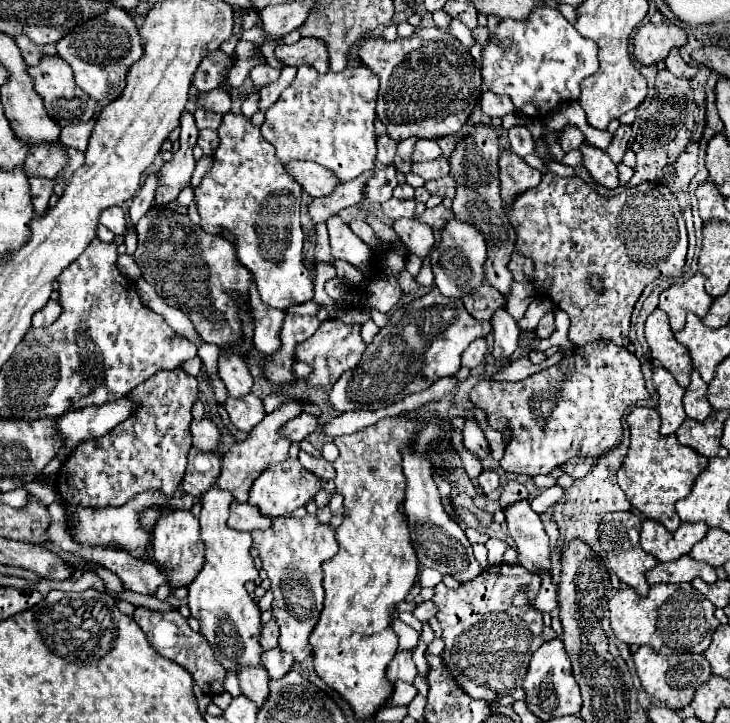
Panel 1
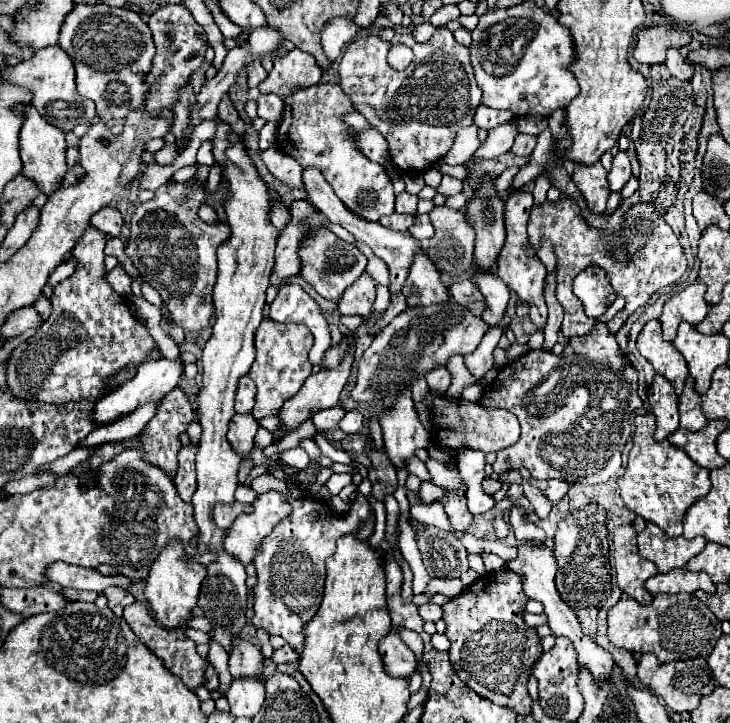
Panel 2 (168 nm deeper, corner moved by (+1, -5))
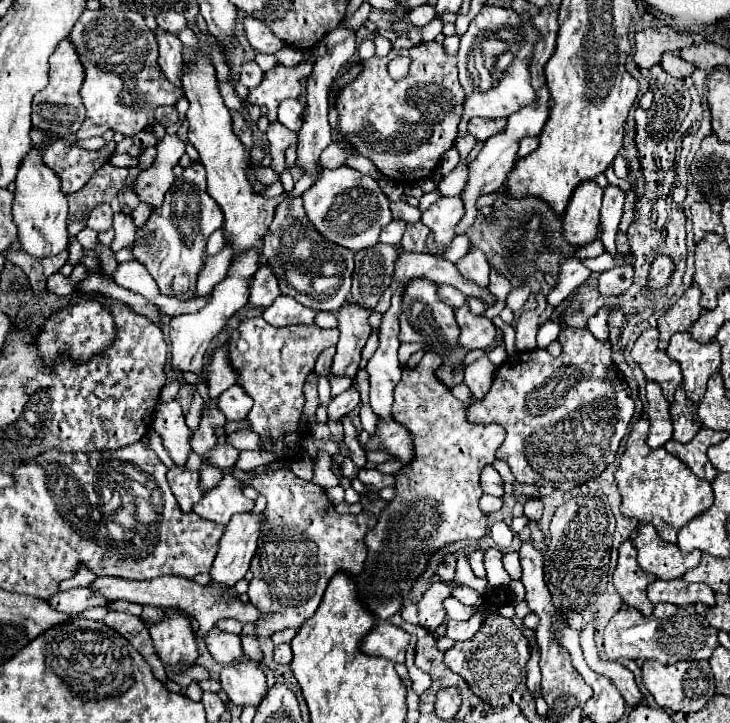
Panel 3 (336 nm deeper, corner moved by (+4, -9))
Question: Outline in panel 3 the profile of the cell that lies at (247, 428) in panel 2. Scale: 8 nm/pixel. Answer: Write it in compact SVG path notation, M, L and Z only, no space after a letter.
M221 443L217 445L217 449L213 453L209 453L209 461L213 461L213 465L221 467L221 469L227 469L227 467L233 467L235 461L239 457L239 449L235 449L231 443Z

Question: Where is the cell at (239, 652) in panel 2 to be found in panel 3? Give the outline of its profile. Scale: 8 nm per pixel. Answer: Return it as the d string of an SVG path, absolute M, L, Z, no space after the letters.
M211 629L207 633L207 649L213 655L213 659L221 665L231 665L243 659L243 649L241 649L241 637L233 635L233 633L225 633L225 631L217 631Z

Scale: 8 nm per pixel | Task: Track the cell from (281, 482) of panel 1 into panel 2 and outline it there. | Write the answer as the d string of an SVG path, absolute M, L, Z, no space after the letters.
M268 491L258 497L252 513L240 513L224 539L224 551L242 565L252 563L262 539L290 513L290 503L284 495Z

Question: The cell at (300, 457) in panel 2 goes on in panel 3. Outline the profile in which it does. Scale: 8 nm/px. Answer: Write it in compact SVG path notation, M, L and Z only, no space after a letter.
M241 451L239 459L237 459L237 467L243 471L251 471L259 465L267 465L271 461L279 461L279 457L275 453L261 453L261 451Z

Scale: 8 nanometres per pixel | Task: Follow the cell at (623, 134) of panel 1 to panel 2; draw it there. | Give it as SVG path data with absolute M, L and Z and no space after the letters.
M620 151L614 157L612 169L608 173L608 183L610 183L610 191L622 191L622 187L628 183L628 179L632 177L632 169L630 169L630 159L624 151Z

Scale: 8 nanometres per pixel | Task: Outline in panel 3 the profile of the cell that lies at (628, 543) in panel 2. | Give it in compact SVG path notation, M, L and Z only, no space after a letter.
M629 539L623 541L619 547L617 567L613 571L613 583L615 583L615 589L621 595L621 599L629 607L635 607L643 615L649 615L653 611L653 603L647 599L645 589L655 579L657 577L653 577L651 573L641 571L633 543Z

